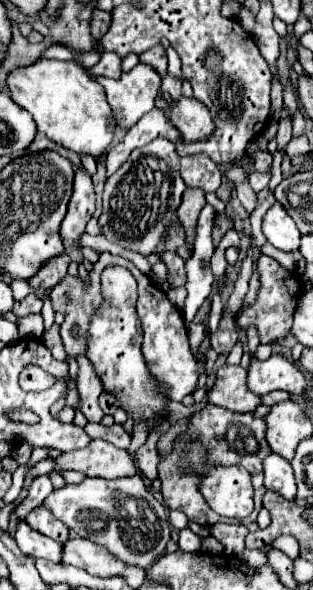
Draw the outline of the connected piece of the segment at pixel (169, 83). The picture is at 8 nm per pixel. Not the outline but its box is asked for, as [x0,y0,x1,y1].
[162,75,182,101]

